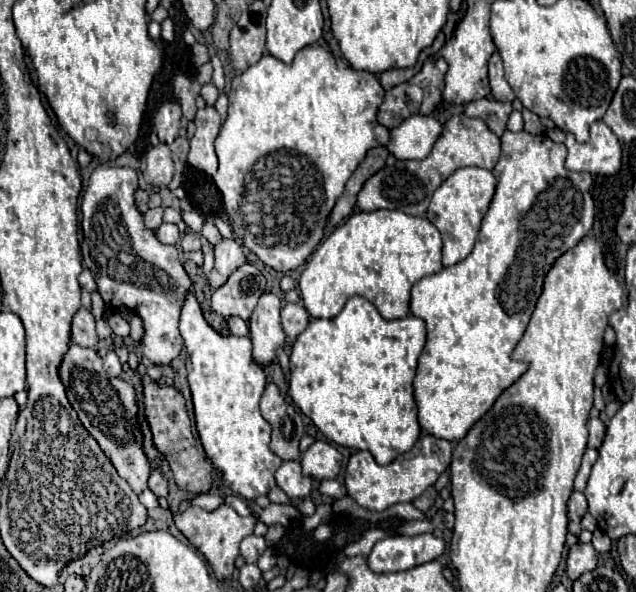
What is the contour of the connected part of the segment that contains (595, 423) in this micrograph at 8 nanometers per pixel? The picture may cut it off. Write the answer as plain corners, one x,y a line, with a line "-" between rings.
589,418
587,422
587,430
589,430
589,448
599,448
603,438
605,438
605,424
599,418

